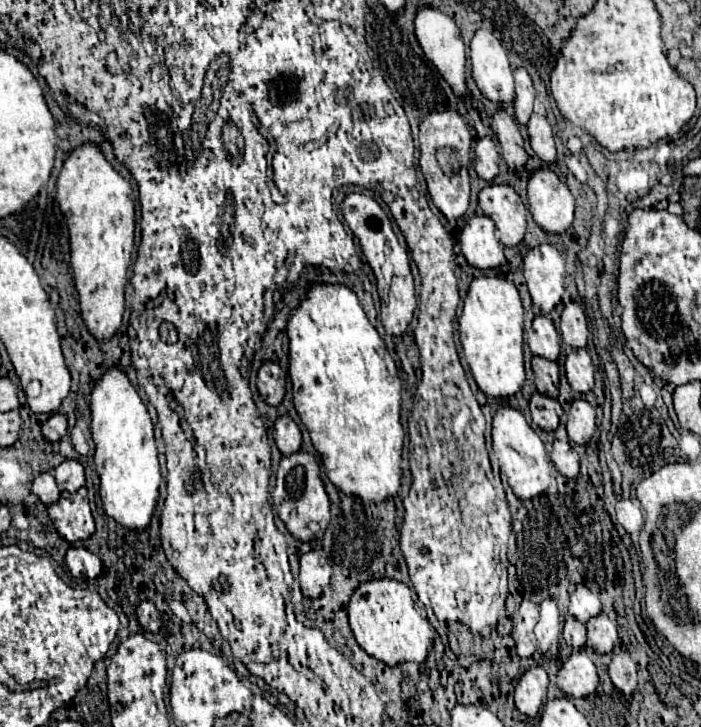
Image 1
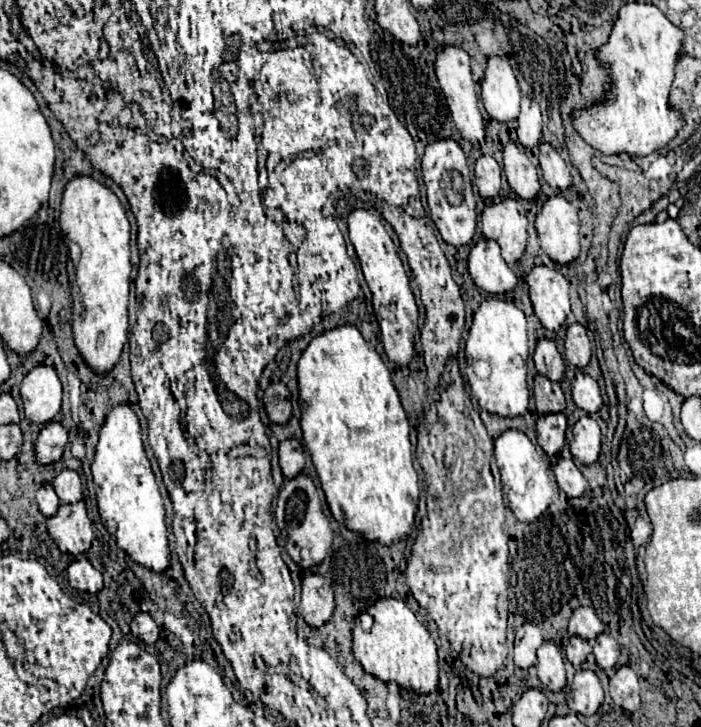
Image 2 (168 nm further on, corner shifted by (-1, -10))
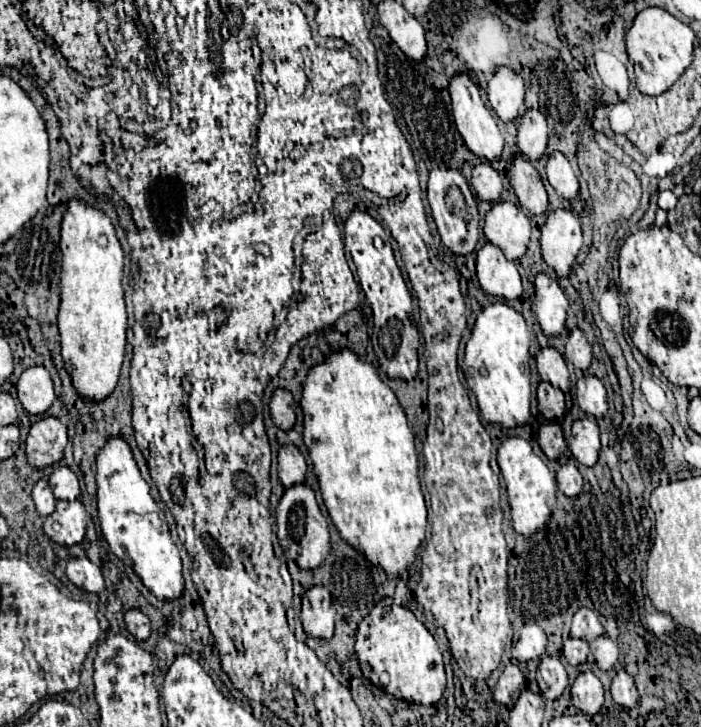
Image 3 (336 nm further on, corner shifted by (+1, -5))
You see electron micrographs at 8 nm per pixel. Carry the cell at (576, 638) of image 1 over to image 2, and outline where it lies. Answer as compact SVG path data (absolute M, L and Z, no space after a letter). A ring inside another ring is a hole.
M571 636L567 646L565 646L565 654L569 658L569 662L573 666L579 666L585 662L585 658L591 654L591 644L583 638L577 638L577 636Z

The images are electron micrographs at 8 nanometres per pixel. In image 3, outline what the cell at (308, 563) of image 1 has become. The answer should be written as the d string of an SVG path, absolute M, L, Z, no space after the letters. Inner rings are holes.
M315 585L303 595L301 621L303 621L305 633L313 637L329 639L333 635L335 611L333 611L333 601L327 587Z

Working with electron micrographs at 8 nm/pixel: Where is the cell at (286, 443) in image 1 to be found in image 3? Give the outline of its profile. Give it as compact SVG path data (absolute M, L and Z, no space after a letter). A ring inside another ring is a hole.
M283 445L279 449L279 479L285 487L303 483L307 473L307 463L295 445Z

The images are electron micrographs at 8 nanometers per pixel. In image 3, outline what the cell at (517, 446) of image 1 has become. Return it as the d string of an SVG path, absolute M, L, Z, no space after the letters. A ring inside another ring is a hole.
M523 437L503 439L503 443L499 445L499 451L497 451L497 463L499 463L499 469L501 469L503 479L507 483L507 495L509 495L511 517L513 517L515 529L523 535L535 533L539 527L543 527L547 523L547 519L553 513L555 491L557 491L557 483L555 483L553 473L533 453L533 447Z

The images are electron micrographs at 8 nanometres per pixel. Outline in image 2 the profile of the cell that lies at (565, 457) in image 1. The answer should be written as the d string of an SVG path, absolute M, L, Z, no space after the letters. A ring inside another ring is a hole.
M561 458L555 466L555 478L559 488L569 496L569 498L579 498L585 488L587 488L587 480L583 478L581 470L575 466L573 460L565 460Z

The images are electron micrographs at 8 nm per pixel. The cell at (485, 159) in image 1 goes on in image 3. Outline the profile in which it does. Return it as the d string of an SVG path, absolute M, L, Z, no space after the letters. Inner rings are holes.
M479 163L473 169L471 185L483 201L497 201L501 195L501 175L489 163Z

